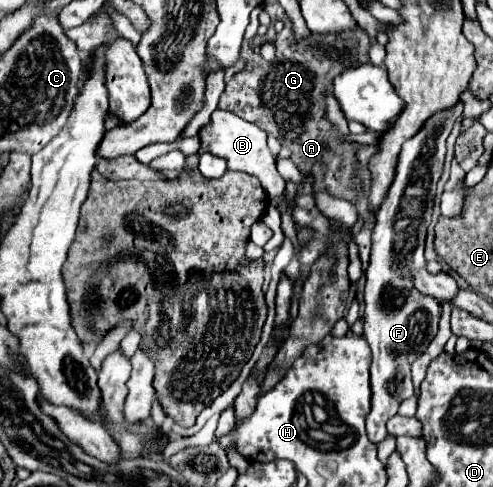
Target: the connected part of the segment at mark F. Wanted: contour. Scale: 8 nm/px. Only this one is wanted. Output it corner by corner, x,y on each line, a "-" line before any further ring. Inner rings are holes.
459,102
457,106
449,110
441,110
435,116
431,116
421,132
407,140
403,144
403,150
399,154
399,164
397,164
397,174
395,180
389,188
389,194
385,202
381,204
377,212
377,222
373,228
373,248
371,248
371,262
369,268
365,270
365,330
363,338
369,342
371,352
373,352
373,364
371,364
371,414
367,416
367,436
371,442
379,444
385,436
385,422
397,414
399,404
405,398
413,396
413,384
411,384
411,364
427,350
431,338
437,334
437,324
441,316
441,304
431,298
421,294
413,286
413,270
425,268
425,258
423,258
423,244
425,244
425,230
429,226
429,216
433,210
433,198
435,190
433,184
437,184
441,170
443,170
443,160
445,160
445,140
451,134
451,128
455,120
463,114
463,104

